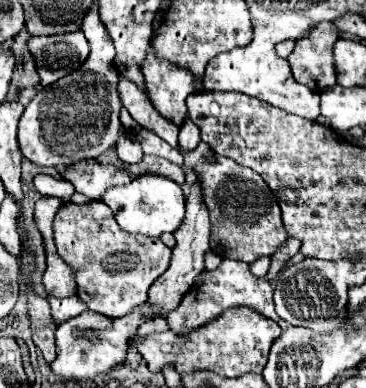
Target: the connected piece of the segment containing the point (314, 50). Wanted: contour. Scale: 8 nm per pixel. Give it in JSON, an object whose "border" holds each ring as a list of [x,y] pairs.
{"border":[[[319,24],[311,36],[297,40],[295,50],[289,54],[293,78],[315,92],[323,92],[337,84],[333,46],[339,38],[335,24]]]}

